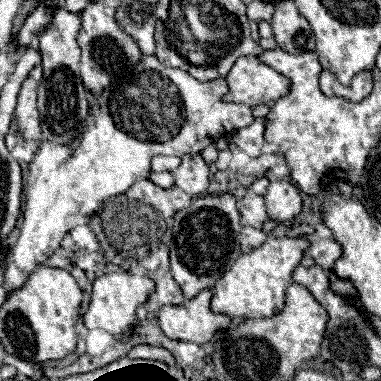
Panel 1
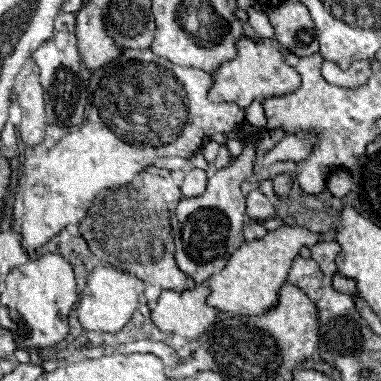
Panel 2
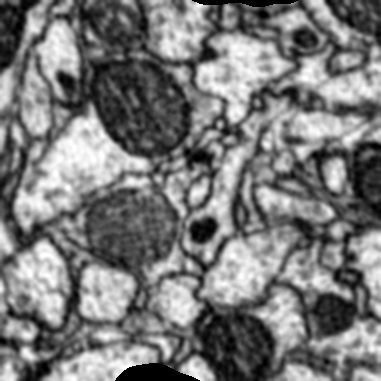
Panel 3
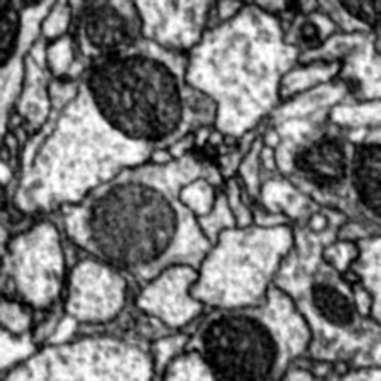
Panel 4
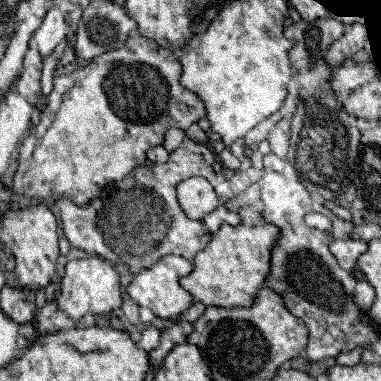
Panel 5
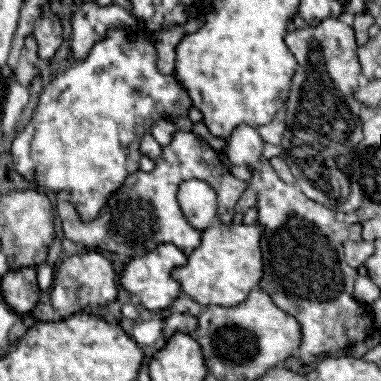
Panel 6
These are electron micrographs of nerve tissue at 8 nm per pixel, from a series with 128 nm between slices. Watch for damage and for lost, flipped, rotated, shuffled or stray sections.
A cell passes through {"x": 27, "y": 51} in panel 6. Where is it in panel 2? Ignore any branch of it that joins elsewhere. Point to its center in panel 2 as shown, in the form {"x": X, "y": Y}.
{"x": 32, "y": 126}

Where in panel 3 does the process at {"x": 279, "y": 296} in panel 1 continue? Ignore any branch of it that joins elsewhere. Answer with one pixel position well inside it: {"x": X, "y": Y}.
{"x": 238, "y": 281}

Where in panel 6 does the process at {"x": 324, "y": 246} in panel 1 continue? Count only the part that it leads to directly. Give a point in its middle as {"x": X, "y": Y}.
{"x": 357, "y": 254}

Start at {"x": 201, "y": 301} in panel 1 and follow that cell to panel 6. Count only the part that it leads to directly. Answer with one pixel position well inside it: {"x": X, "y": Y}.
{"x": 150, "y": 277}

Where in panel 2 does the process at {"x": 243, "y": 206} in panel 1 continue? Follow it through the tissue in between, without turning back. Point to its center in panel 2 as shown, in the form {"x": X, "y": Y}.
{"x": 259, "y": 208}

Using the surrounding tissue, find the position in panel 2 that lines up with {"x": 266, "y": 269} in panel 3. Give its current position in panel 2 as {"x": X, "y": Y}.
{"x": 271, "y": 268}

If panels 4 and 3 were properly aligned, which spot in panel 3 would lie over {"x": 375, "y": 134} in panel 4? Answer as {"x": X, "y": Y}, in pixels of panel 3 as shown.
{"x": 369, "y": 131}

